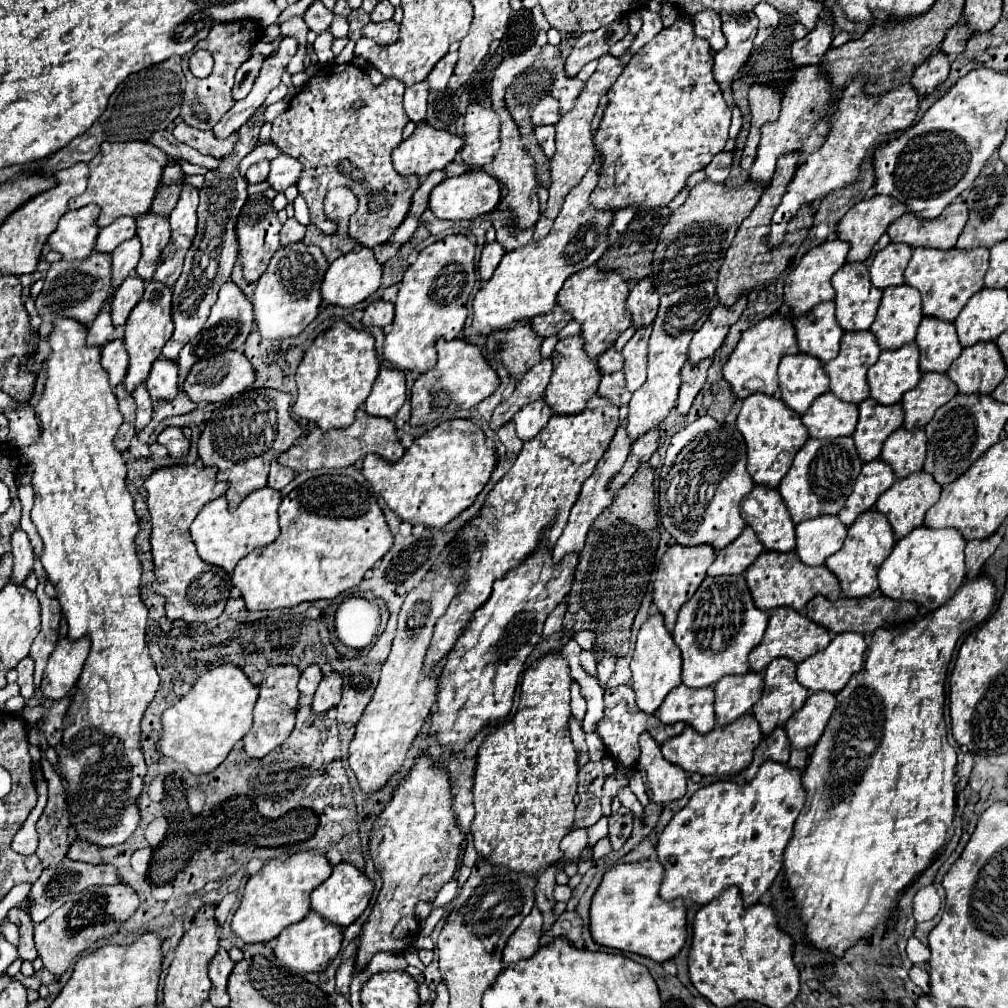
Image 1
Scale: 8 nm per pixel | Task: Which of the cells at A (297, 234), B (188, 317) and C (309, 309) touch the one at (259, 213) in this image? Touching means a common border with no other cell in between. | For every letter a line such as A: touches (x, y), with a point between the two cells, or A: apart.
A: touches (279, 235)
B: touches (236, 229)
C: touches (268, 264)

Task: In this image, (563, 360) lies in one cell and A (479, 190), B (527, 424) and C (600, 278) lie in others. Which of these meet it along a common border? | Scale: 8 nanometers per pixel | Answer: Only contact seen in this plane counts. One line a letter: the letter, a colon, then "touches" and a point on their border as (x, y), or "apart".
A: apart
B: touches (547, 404)
C: touches (584, 347)

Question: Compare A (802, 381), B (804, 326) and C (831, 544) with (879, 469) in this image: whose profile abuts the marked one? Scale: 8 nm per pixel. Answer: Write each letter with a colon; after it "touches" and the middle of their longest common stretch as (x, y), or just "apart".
A: apart
B: apart
C: touches (841, 521)

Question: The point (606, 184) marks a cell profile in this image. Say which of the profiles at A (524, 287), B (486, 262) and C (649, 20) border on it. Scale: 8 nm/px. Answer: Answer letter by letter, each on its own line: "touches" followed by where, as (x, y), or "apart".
A: touches (596, 186)
B: apart
C: touches (649, 41)

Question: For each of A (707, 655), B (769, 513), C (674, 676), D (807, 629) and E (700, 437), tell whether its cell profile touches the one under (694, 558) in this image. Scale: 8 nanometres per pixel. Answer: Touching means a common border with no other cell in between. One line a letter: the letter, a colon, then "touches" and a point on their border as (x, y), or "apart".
A: touches (684, 603)
B: apart
C: touches (663, 623)
D: apart
E: touches (696, 545)

